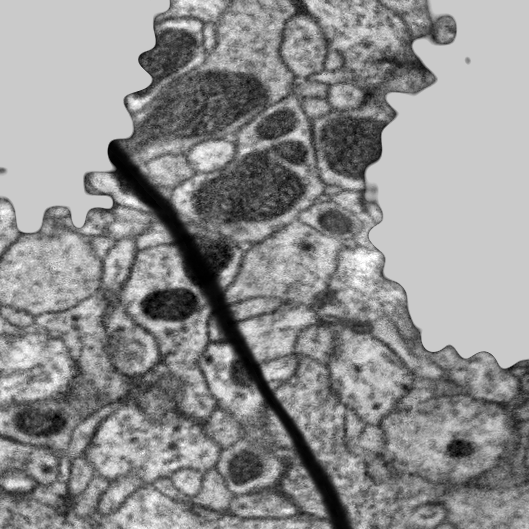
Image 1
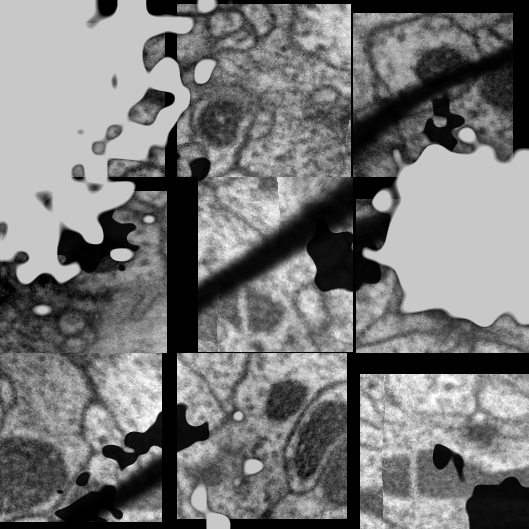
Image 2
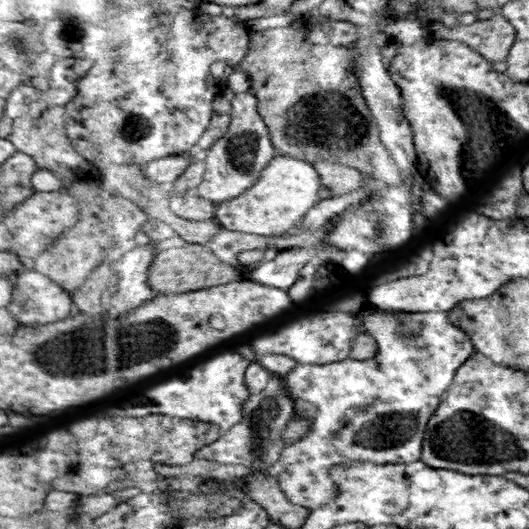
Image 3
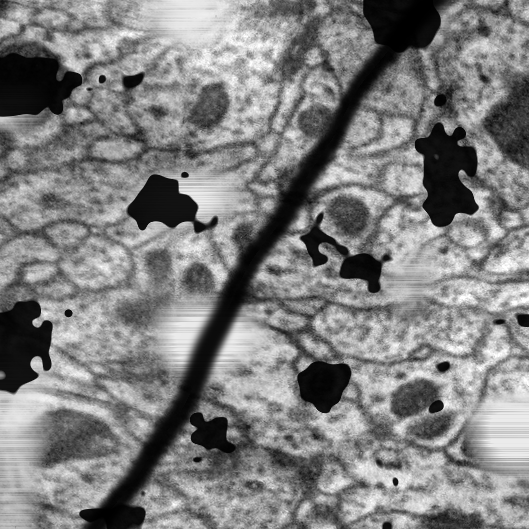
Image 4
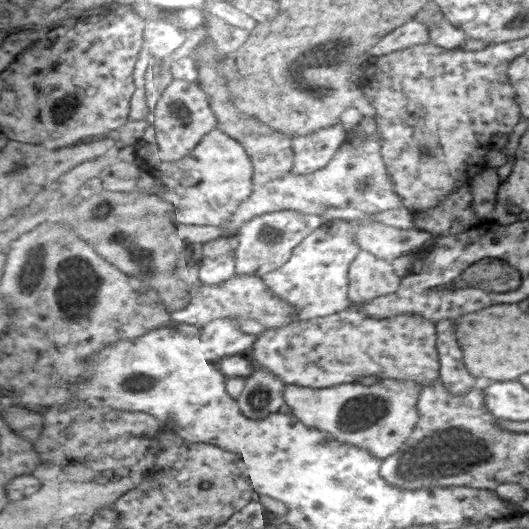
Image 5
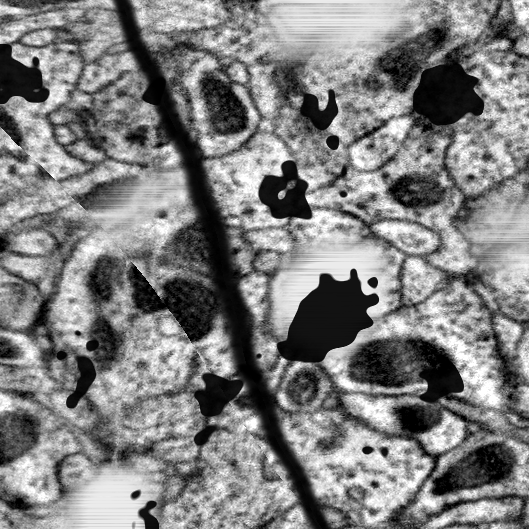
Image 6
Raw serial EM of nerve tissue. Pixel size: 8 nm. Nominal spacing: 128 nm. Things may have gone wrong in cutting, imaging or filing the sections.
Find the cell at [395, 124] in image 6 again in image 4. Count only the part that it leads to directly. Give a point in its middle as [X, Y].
[395, 131]

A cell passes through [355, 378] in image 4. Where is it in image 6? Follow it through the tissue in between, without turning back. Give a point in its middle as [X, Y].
[438, 431]

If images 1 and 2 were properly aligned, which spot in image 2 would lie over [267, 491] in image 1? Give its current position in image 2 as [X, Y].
[234, 160]

